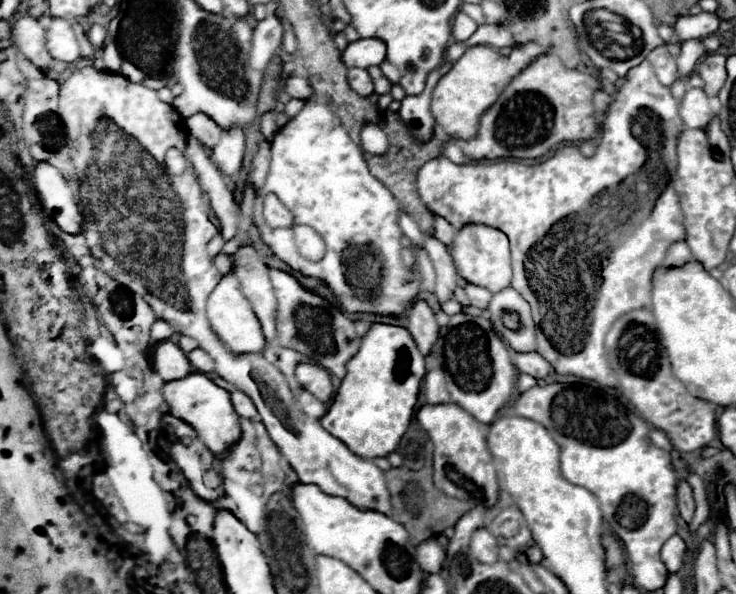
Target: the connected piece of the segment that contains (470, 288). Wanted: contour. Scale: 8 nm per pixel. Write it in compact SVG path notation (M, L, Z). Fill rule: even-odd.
M467 283L467 285L465 285L465 293L467 293L471 305L475 305L475 307L479 307L479 309L485 309L487 303L491 301L491 291L487 291L485 287L479 287L479 285Z

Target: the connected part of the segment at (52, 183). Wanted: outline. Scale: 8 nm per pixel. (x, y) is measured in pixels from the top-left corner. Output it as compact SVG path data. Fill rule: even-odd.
M37 161L31 173L31 181L41 199L41 205L49 211L53 221L65 233L79 233L83 215L67 179L53 165Z

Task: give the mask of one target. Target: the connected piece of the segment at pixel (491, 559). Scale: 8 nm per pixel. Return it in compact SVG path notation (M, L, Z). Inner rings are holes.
M477 529L471 537L471 553L481 563L497 563L497 539L485 529Z

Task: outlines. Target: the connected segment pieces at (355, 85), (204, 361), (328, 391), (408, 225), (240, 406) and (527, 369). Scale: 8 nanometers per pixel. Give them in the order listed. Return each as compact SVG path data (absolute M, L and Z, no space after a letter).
M349 69L349 85L355 93L359 93L361 97L369 97L371 95L371 77L367 73L367 69Z
M193 349L187 357L189 357L191 365L193 365L197 371L201 371L201 373L213 373L213 371L215 371L213 359L211 359L203 349Z
M301 363L295 371L297 381L301 383L303 389L313 393L319 401L329 401L333 397L333 385L331 385L331 375L327 369L311 363Z
M399 211L399 225L401 225L403 235L405 235L415 247L421 247L421 245L423 245L423 233L419 231L417 223L415 223L405 211Z
M233 391L233 393L231 393L231 401L233 401L235 413L237 413L239 417L247 417L247 419L251 419L251 421L257 421L257 419L259 419L259 413L257 413L255 405L251 403L251 399L249 399L245 393Z
M531 351L531 353L513 353L511 361L513 361L513 365L521 373L529 373L535 379L543 379L551 371L551 365L547 363L547 359L543 359L537 351Z

